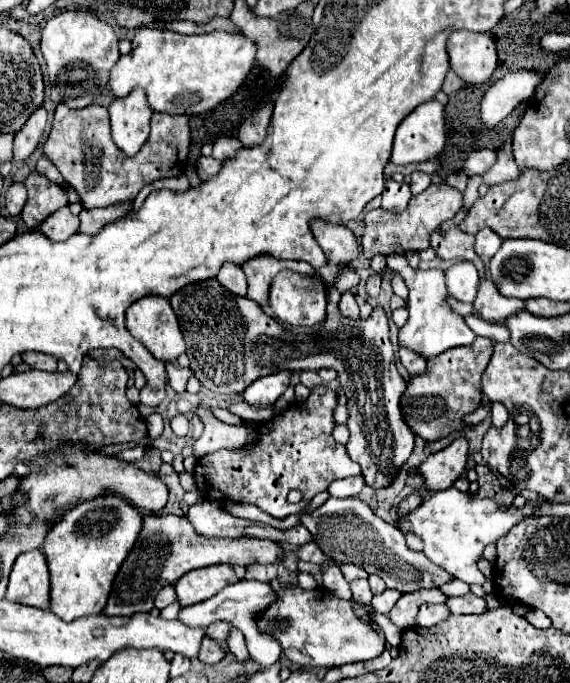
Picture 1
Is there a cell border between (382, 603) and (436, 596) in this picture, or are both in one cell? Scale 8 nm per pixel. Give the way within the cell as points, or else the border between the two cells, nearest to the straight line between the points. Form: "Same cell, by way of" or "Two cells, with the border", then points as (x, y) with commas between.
Two cells, with the border (388, 615), (388, 613), (390, 613), (390, 611), (392, 610), (392, 607), (395, 607), (396, 601), (398, 601), (398, 599), (403, 594)

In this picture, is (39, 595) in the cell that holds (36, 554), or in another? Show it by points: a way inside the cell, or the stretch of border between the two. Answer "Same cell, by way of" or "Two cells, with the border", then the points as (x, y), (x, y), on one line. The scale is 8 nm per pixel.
Same cell, by way of (40, 591)

